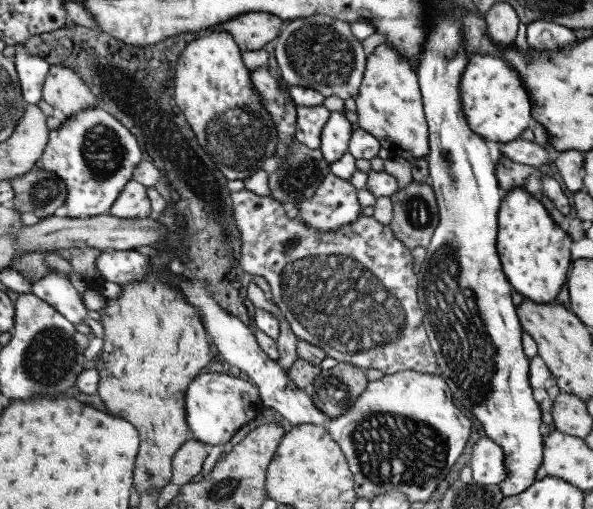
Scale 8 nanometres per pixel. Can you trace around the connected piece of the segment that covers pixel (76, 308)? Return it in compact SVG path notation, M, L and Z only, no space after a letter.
M53 270L31 285L31 294L52 306L69 322L83 328L83 319L89 311L81 301L81 294L69 283L66 276Z

